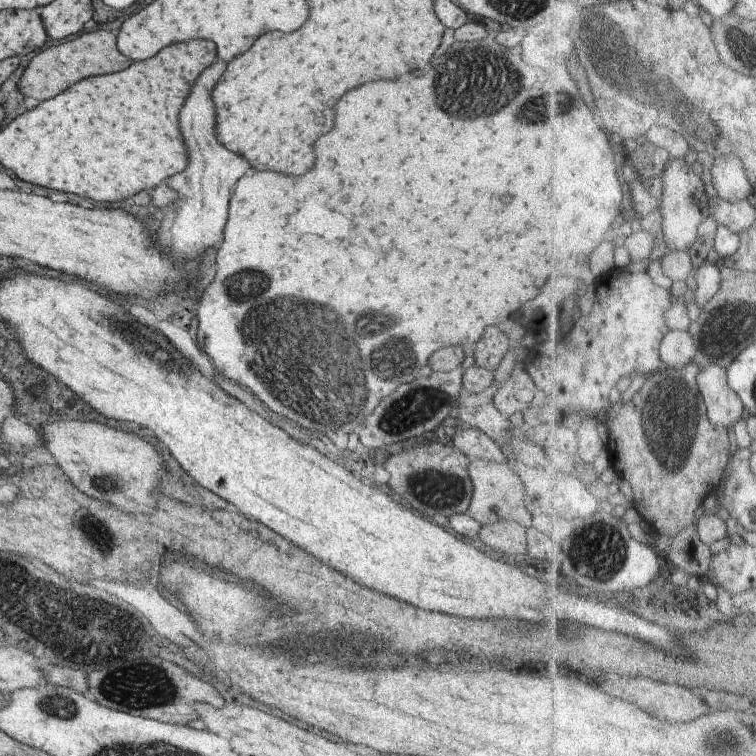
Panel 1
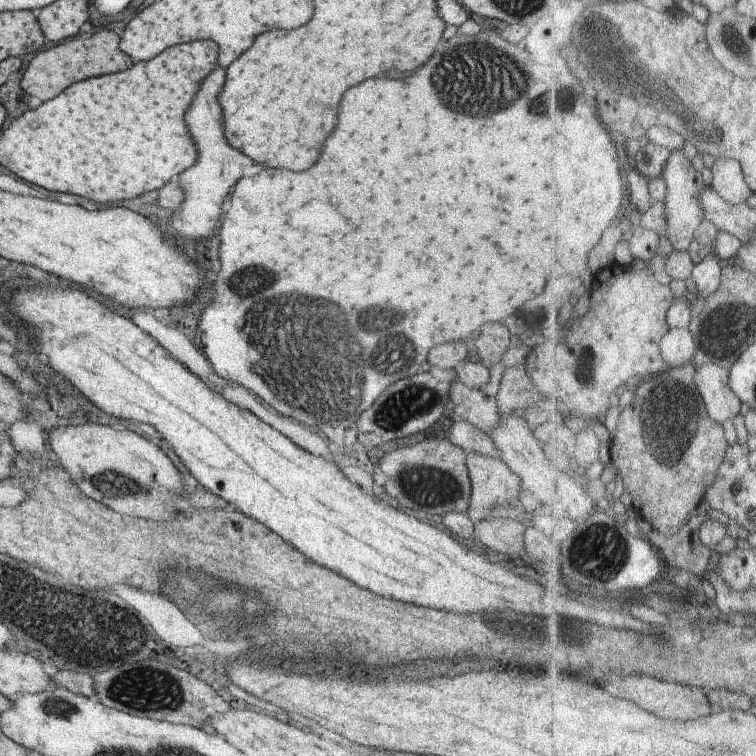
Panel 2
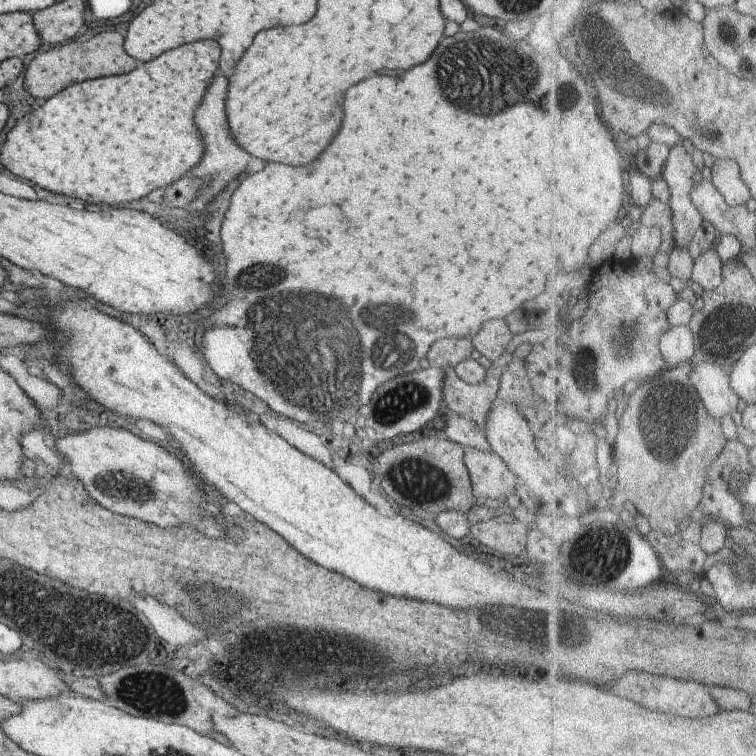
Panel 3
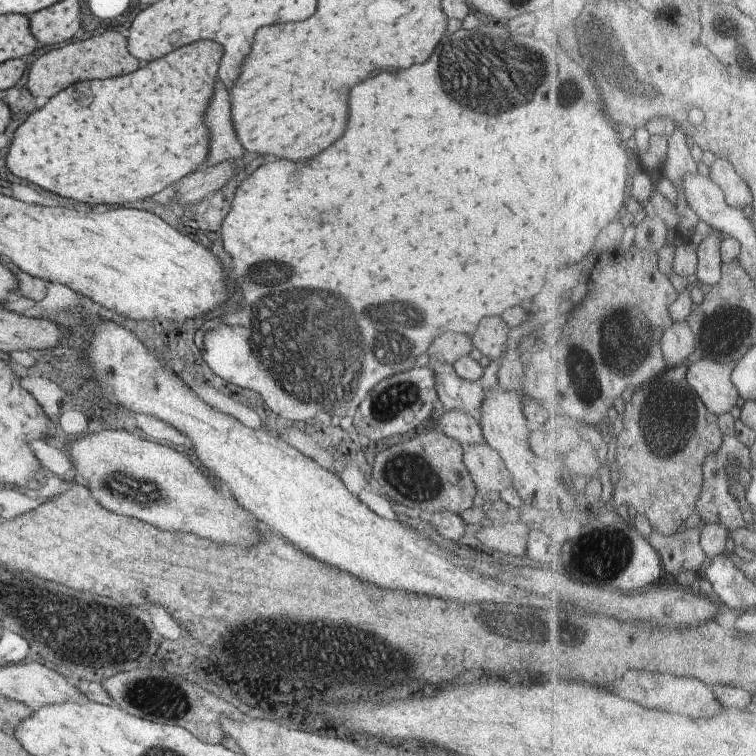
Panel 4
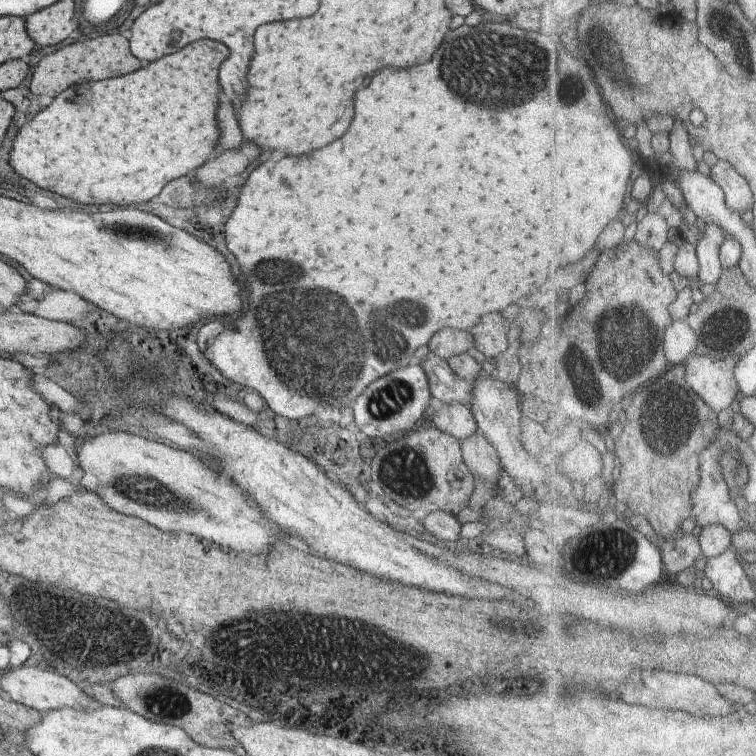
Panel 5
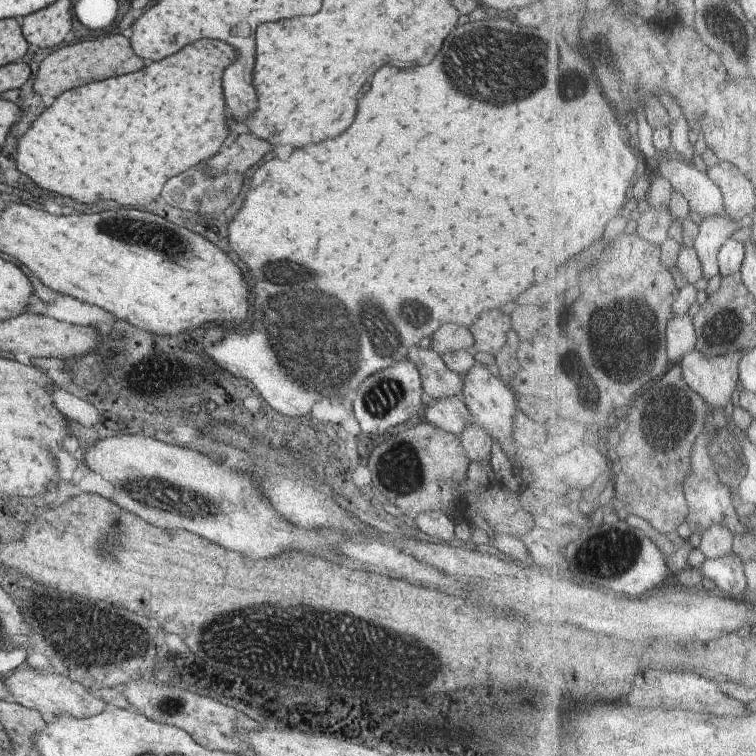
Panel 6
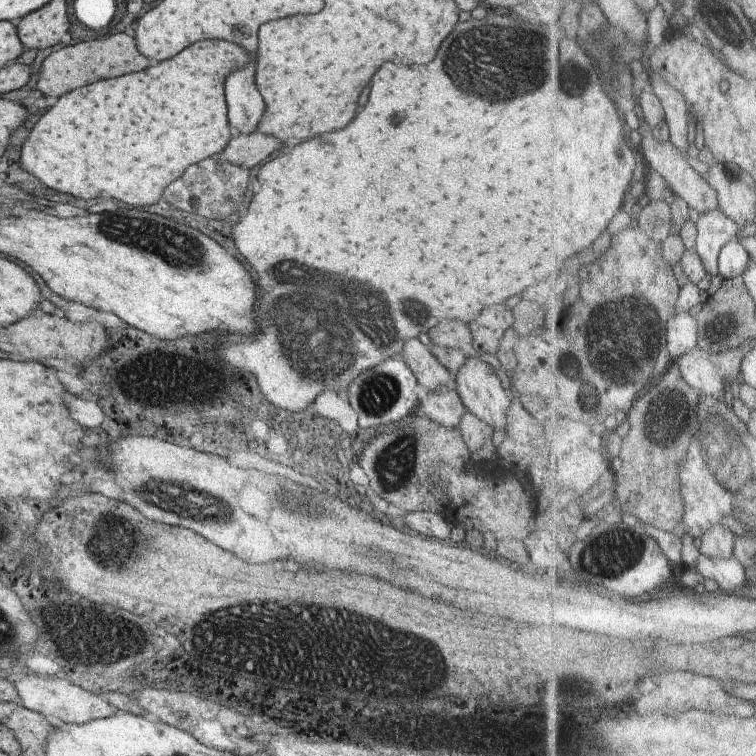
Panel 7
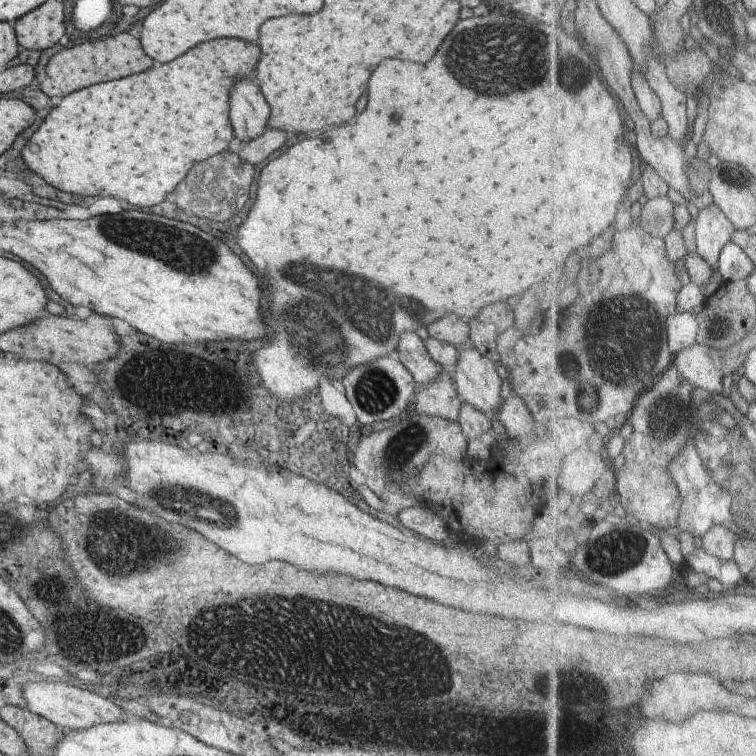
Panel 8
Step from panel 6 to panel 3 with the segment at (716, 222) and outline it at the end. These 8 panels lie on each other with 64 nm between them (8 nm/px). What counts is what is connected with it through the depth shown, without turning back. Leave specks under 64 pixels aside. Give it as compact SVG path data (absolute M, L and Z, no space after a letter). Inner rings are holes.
M719 241L703 249L696 261L693 280L704 292L718 287L724 281L724 260L718 246Z

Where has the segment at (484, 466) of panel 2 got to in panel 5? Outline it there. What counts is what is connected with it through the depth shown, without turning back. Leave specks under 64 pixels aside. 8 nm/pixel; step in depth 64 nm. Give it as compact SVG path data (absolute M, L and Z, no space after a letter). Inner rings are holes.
M477 429L470 437L459 440L459 443L463 462L471 474L478 474L495 487L495 480L499 476L499 456L495 456L497 452L493 445Z

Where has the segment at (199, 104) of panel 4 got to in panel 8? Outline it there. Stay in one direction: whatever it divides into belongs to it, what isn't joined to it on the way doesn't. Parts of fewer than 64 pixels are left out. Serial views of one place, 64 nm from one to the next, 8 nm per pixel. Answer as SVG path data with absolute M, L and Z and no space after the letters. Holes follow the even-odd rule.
M211 39L157 68L66 94L24 144L22 159L56 190L79 196L115 196L137 208L151 208L173 191L195 163L227 150L234 136L228 119L230 88L249 76L254 79L257 58L255 43Z

